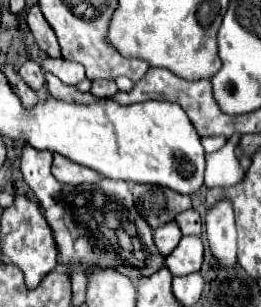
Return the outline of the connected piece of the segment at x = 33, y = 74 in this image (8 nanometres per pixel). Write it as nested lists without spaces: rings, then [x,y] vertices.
[[[28,60],[28,62],[24,62],[22,66],[20,66],[20,70],[18,70],[18,74],[22,76],[22,80],[32,88],[32,90],[42,90],[44,88],[44,84],[46,84],[46,80],[44,80],[44,72],[42,72],[42,68],[40,68],[40,64],[38,62],[34,62],[34,60]]]

